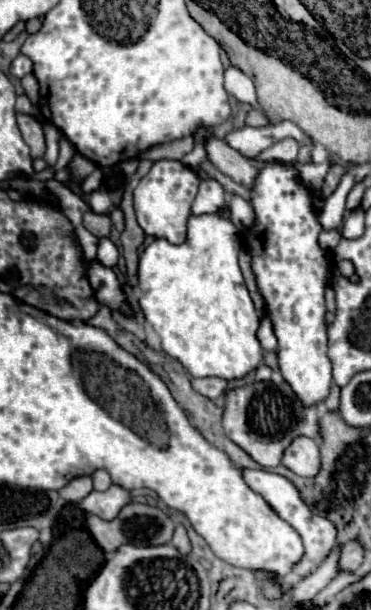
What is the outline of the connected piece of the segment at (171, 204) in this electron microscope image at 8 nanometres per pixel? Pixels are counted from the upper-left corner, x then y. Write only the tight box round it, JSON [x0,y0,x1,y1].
[134,159,198,245]

